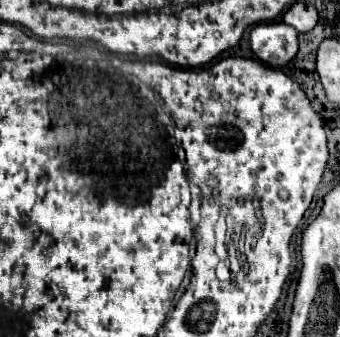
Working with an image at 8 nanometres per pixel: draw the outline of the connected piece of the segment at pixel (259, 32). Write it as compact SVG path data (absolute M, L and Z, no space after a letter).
M284 22L258 24L250 34L252 52L268 66L286 66L298 52L298 32Z

